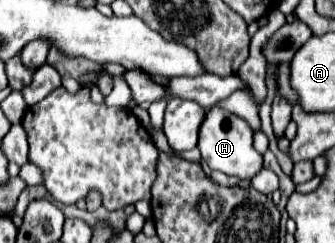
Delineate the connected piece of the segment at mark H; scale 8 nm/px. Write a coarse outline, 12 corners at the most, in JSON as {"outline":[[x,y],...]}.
{"outline":[[206,111],[198,149],[210,169],[252,179],[262,155],[250,125]]}

